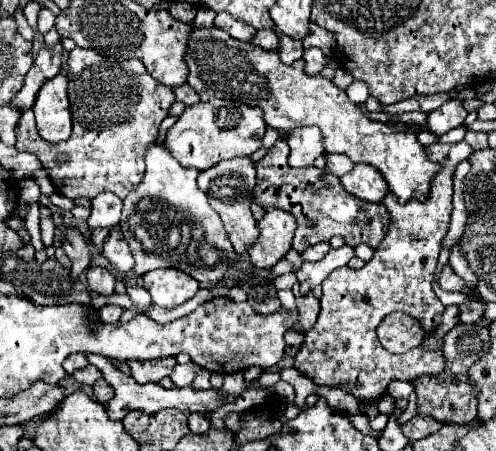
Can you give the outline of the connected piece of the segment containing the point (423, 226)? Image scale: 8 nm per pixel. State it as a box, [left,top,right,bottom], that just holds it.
[295,140,473,402]

